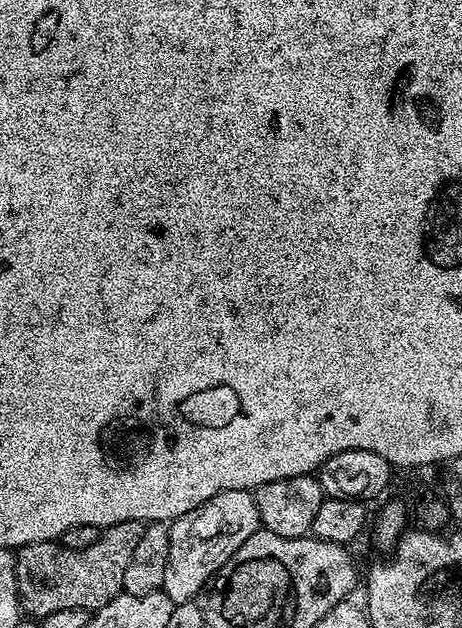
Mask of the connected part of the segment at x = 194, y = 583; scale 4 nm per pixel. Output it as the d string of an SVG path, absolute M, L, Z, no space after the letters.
M251 491L217 493L217 497L185 513L170 524L169 565L161 590L176 605L192 602L260 527L259 509Z

